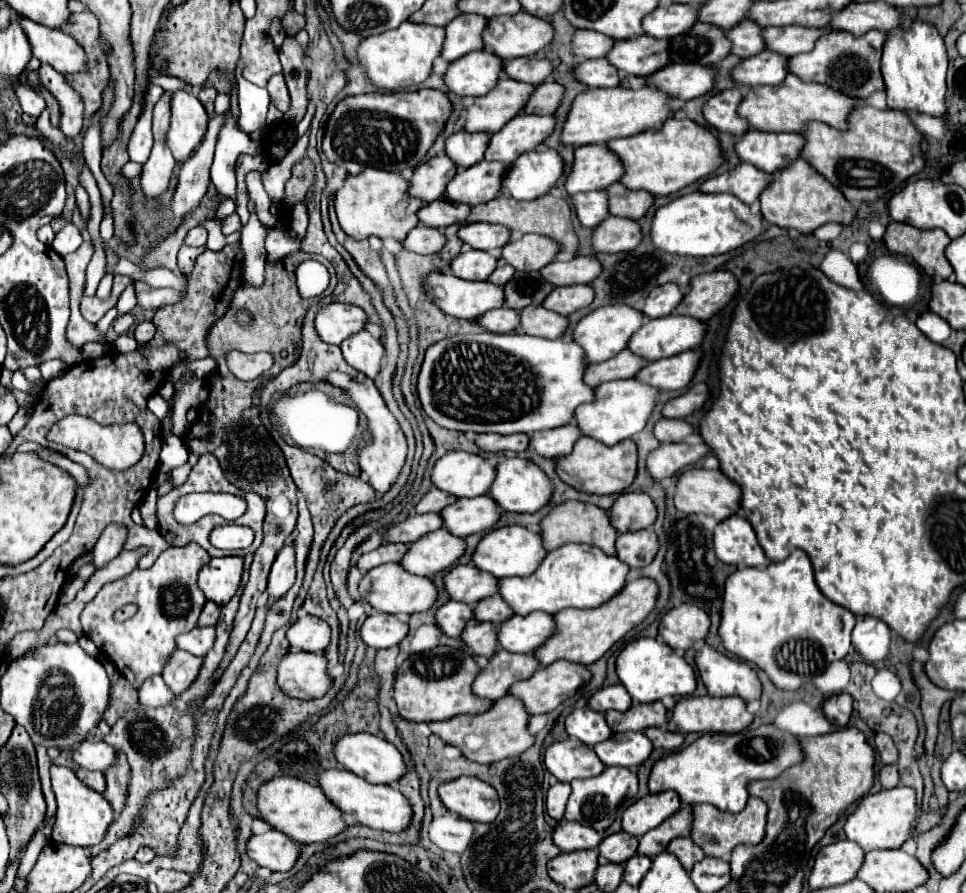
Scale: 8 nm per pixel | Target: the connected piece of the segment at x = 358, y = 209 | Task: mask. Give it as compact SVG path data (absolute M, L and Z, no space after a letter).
M367 169L357 177L349 175L345 185L335 193L335 211L339 217L339 225L349 237L357 241L369 237L393 237L397 241L403 241L407 233L417 227L419 219L415 213L423 205L427 203L409 195L409 181L405 181L399 173L381 169Z

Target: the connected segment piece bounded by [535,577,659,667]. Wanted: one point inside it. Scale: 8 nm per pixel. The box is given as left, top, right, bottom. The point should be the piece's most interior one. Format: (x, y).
(582, 636)

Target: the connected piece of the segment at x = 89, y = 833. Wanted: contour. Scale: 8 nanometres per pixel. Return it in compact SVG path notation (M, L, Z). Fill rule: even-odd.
M51 765L51 781L57 797L57 819L55 819L51 839L57 843L77 845L77 847L93 847L99 841L103 841L109 825L115 819L109 801L101 793L83 785L69 767Z

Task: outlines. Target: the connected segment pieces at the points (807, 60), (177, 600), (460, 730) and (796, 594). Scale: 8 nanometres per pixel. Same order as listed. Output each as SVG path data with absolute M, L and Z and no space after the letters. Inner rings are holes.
M833 31L829 35L823 35L813 51L809 53L799 53L789 59L789 71L801 77L803 81L817 81L817 83L827 83L833 89L839 89L847 93L849 97L855 99L867 99L871 93L881 91L883 79L879 71L881 63L881 49L885 43L885 33L883 31L867 31L861 37L855 37L847 31Z
M195 543L175 547L169 553L161 553L151 569L135 569L133 573L103 585L95 599L85 605L81 613L83 635L115 663L133 689L139 689L145 679L161 675L165 663L177 649L177 635L197 627L199 613L207 601L197 585L197 575L209 561L209 553ZM127 603L135 603L139 613L123 623L115 621L115 609Z
M505 695L503 699L495 701L495 705L487 713L457 715L447 721L429 723L429 727L443 741L459 747L467 759L489 765L489 763L497 763L507 757L521 755L525 749L529 749L535 743L535 737L527 729L527 721L529 721L529 713L525 711L523 701L513 695Z
M795 549L785 561L763 569L745 567L727 577L719 635L729 653L763 669L779 689L799 689L851 649L855 615L831 603L817 587L807 553Z

